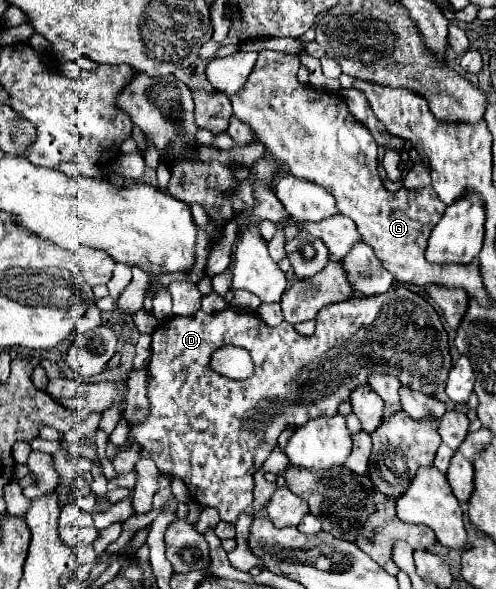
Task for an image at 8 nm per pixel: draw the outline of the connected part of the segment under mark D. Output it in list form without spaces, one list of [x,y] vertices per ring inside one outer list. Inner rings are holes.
[[[405,287],[389,289],[385,295],[351,297],[341,303],[325,305],[317,313],[315,333],[309,337],[299,335],[293,325],[285,321],[277,327],[269,327],[253,313],[237,313],[233,309],[219,313],[197,311],[189,317],[171,317],[153,331],[151,353],[151,381],[147,387],[151,403],[149,415],[131,425],[121,449],[135,441],[141,447],[141,455],[153,459],[161,473],[179,477],[185,485],[189,481],[189,493],[195,501],[201,507],[217,509],[221,521],[231,525],[235,525],[239,513],[251,507],[253,475],[263,467],[285,427],[299,427],[319,415],[335,415],[339,403],[345,401],[357,385],[367,385],[367,375],[373,371],[393,375],[403,385],[431,395],[445,383],[451,367],[449,345],[439,315],[421,295]],[[225,345],[239,345],[249,351],[255,365],[249,379],[233,381],[211,369],[209,361],[213,351]]]

